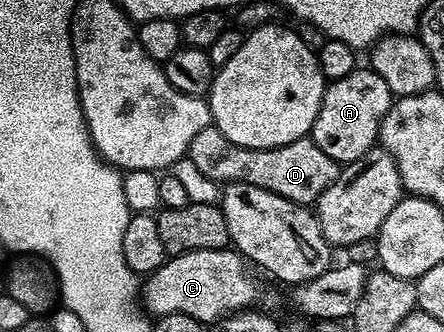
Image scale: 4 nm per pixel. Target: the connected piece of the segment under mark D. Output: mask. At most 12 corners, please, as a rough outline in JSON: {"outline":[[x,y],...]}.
{"outline":[[215,126],[187,158],[218,186],[250,184],[316,205],[339,166],[312,138],[274,148]]}

